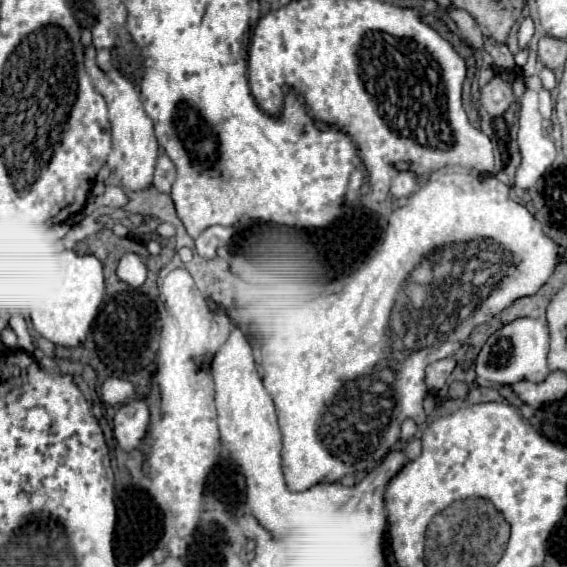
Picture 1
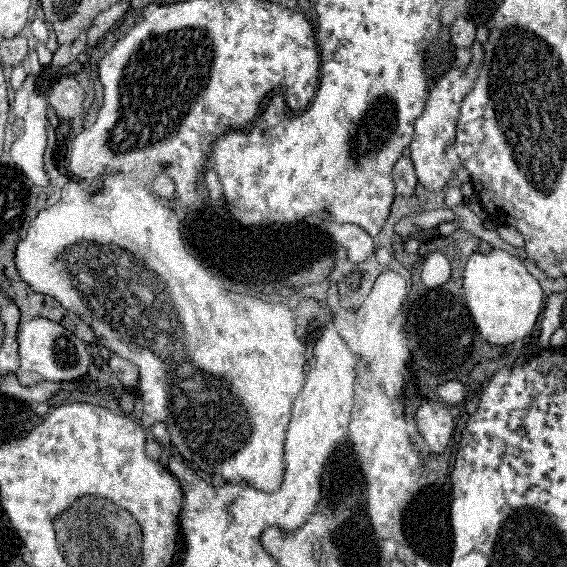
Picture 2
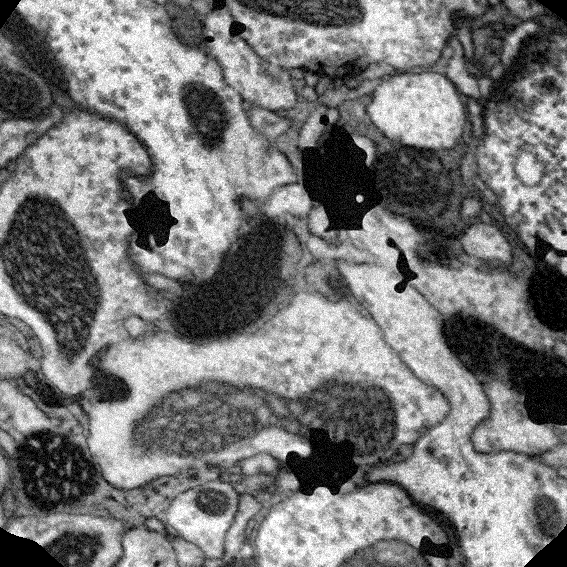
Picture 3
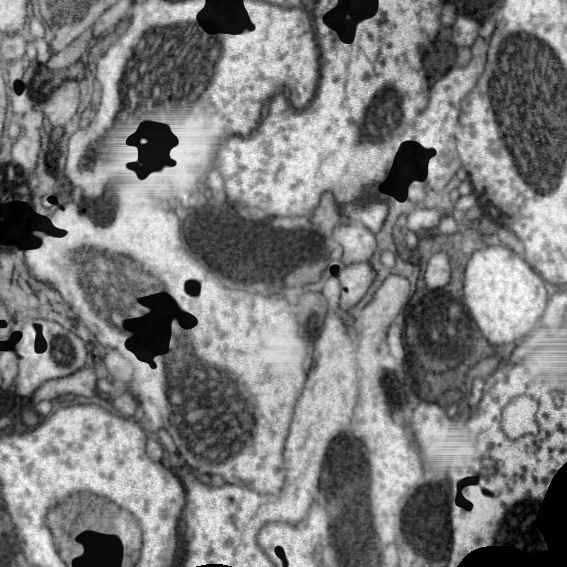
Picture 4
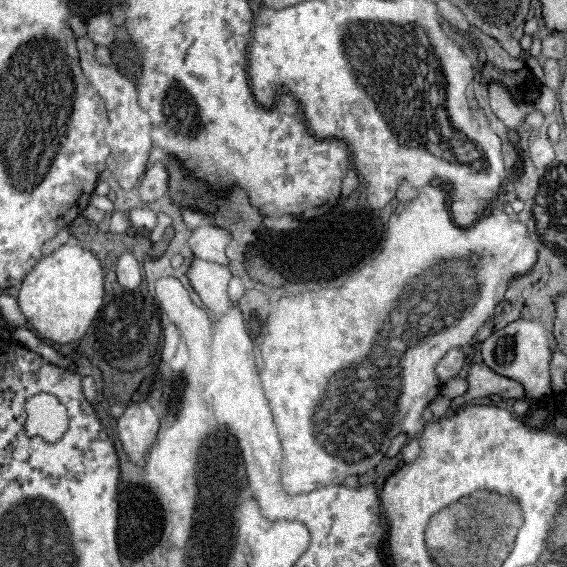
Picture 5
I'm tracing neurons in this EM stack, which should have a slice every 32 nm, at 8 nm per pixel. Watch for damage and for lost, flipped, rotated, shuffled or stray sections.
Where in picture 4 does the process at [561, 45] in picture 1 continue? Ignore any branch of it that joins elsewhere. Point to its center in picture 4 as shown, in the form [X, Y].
[13, 47]

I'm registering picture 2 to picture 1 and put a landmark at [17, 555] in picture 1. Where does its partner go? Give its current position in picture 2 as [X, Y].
[549, 555]

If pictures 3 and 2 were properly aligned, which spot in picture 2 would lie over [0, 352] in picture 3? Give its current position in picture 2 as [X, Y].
[64, 92]

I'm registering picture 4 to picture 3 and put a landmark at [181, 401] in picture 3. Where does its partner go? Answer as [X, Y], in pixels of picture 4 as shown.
[128, 268]

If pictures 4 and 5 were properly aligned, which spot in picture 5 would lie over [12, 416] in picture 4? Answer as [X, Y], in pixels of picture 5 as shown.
[554, 416]

